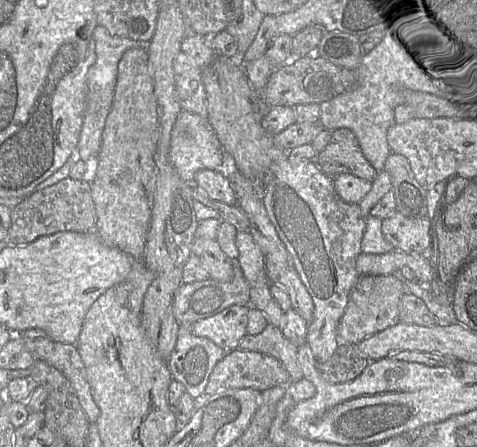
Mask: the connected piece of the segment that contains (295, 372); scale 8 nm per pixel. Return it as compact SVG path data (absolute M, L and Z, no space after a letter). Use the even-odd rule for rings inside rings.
M268 323L259 334L246 334L238 348L265 353L276 358L288 371L290 382L296 382L304 378L297 357L298 347L283 335L279 327L271 323Z

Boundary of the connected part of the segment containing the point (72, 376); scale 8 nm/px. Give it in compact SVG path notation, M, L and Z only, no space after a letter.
M28 329L15 335L23 339L37 360L55 367L69 380L89 422L96 423L100 409L93 399L86 368L77 346L54 341L41 329Z

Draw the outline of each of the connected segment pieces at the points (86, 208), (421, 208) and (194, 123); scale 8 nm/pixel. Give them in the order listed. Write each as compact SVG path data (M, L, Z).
M66 178L55 185L26 196L11 210L11 227L8 230L10 245L26 246L41 236L57 232L95 231L97 214L90 184L85 180Z
M391 152L384 169L391 177L397 211L409 218L428 217L428 190L416 179L408 158Z
M183 109L179 112L171 131L169 160L181 179L193 183L195 174L202 169L221 171L226 175L227 166L234 167L233 159L226 155L208 118Z

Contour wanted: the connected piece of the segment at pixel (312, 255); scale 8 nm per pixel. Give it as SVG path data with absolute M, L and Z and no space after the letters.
M275 145L270 150L271 164L263 174L262 202L268 218L293 260L293 265L314 303L313 318L307 325L307 343L316 362L324 363L341 344L337 327L348 304L349 293L359 279L356 258L362 252L361 242L367 218L363 217L359 204L344 201L337 193L334 178L325 174L316 161L292 163L288 151Z

